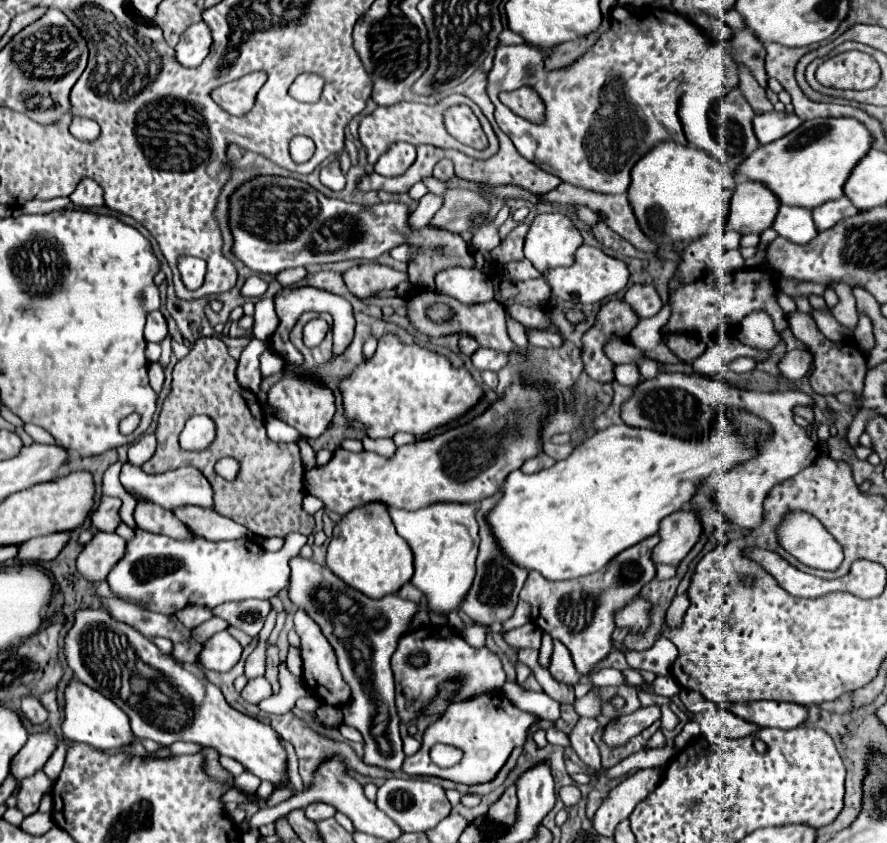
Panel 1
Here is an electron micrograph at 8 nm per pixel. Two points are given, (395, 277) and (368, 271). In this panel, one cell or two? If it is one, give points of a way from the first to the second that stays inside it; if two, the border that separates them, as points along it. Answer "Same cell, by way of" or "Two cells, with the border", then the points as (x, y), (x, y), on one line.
Same cell, by way of (382, 273)

